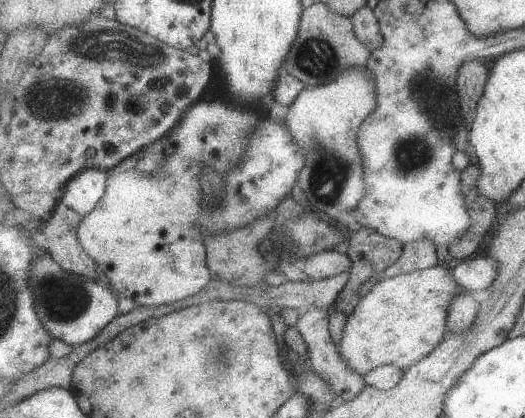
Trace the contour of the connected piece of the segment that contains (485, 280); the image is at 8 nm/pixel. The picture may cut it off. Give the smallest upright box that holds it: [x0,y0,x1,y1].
[451,254,498,290]

